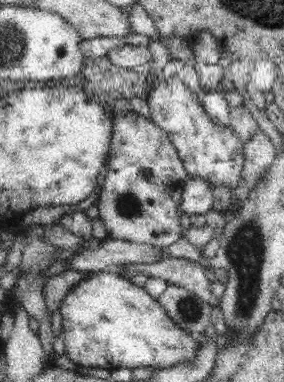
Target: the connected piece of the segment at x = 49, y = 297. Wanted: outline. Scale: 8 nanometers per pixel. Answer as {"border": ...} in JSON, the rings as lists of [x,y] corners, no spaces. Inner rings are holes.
{"border":[[[64,270],[51,278],[47,278],[42,293],[44,293],[44,306],[48,311],[48,316],[51,317],[59,309],[60,303],[75,283],[78,283],[84,277],[88,277],[88,275],[89,272]]]}

